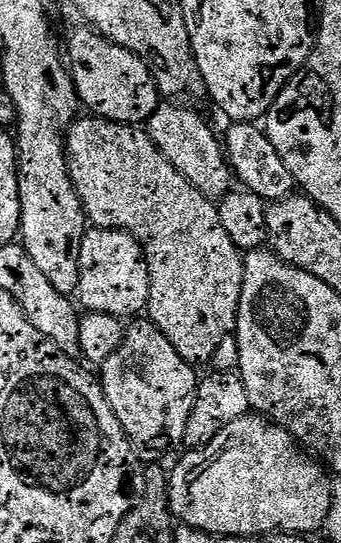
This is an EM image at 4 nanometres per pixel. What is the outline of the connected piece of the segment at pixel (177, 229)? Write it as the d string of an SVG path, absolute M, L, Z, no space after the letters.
M78 118L70 127L69 134L65 136L65 156L69 166L69 176L75 185L77 195L81 198L81 206L85 208L88 222L93 227L106 227L112 231L124 229L137 236L141 248L144 249L145 259L148 261L148 275L151 281L149 301L146 307L148 320L161 330L163 337L167 337L167 341L171 341L171 345L175 345L175 353L179 353L179 357L183 357L187 362L194 365L208 364L213 358L215 349L219 349L219 344L223 342L223 337L234 334L237 330L237 306L242 293L244 256L231 241L222 226L222 222L219 221L218 204L197 192L172 167L171 162L167 161L163 153L156 148L144 130L124 123L110 123L108 119L85 118L89 119Z

